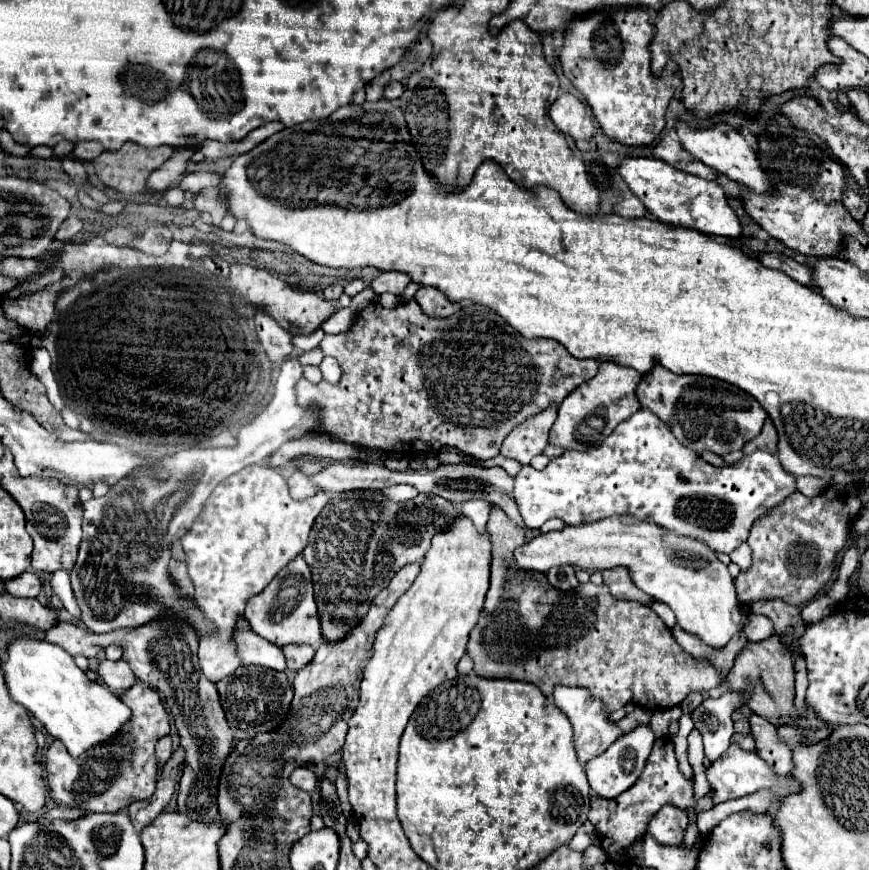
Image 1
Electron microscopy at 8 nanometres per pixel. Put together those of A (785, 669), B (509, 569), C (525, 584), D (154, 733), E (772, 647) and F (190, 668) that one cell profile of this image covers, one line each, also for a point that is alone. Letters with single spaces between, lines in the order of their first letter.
A E
B C
D
F

